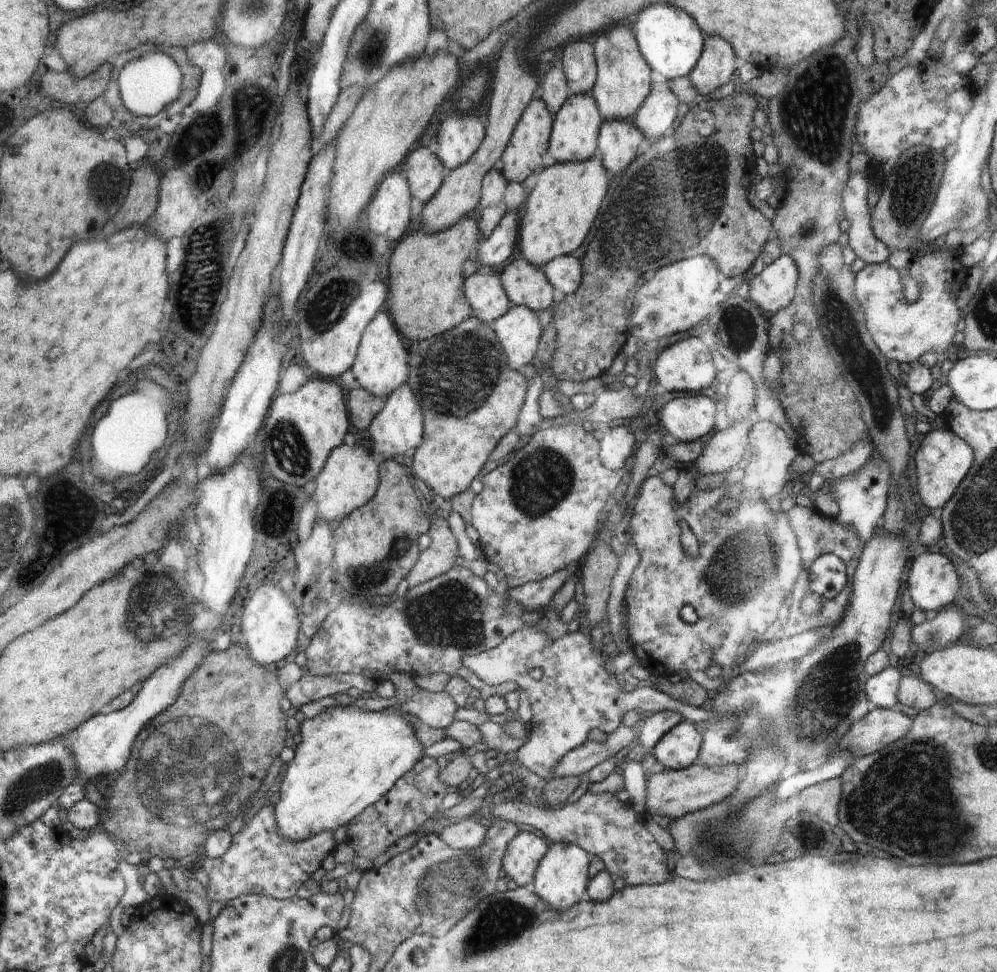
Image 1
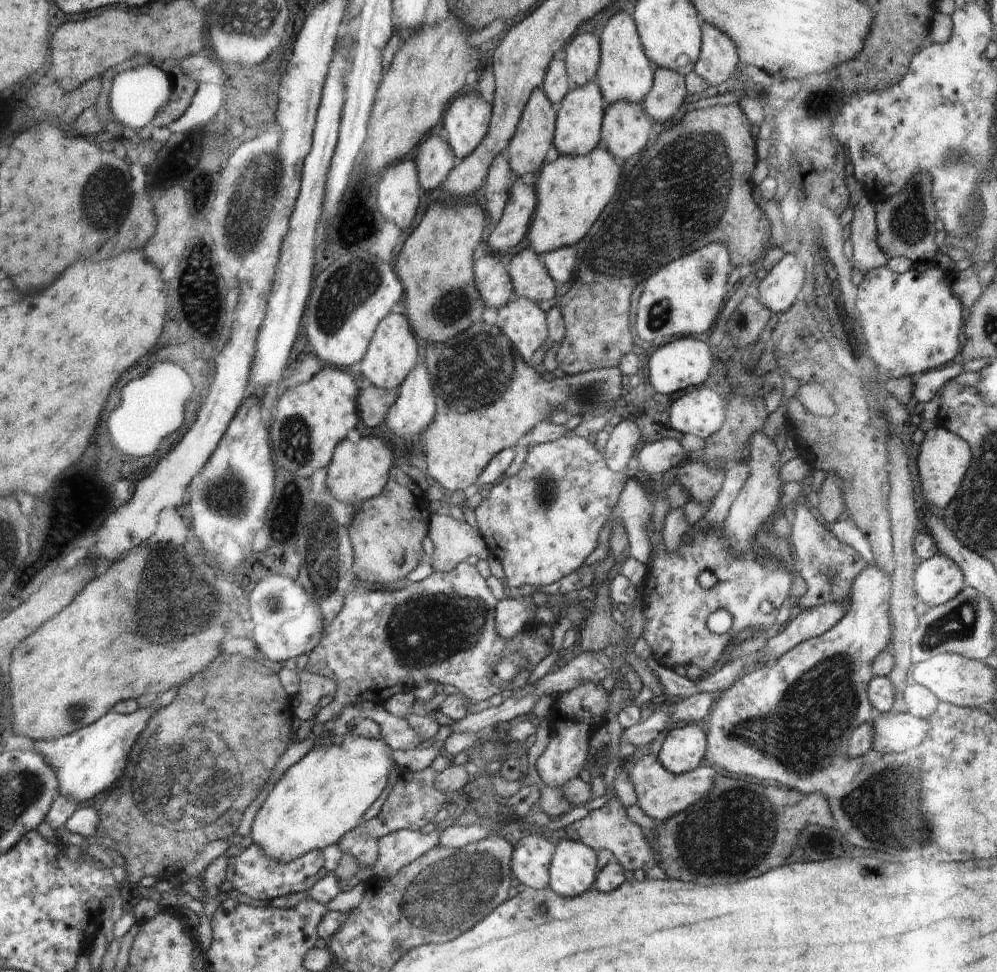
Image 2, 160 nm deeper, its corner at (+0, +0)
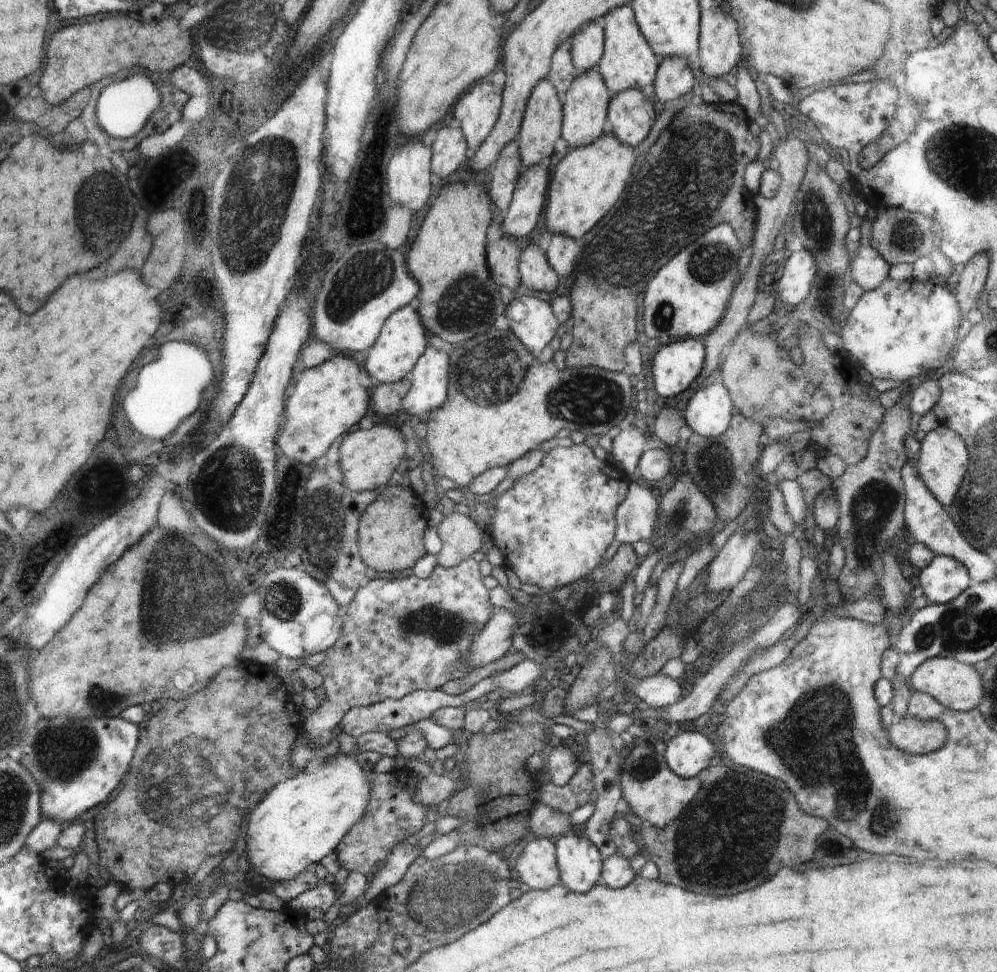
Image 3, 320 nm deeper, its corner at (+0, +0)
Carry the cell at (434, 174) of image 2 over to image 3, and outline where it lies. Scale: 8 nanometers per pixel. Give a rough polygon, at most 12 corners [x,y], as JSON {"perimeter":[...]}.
{"perimeter":[[449,124],[432,144],[432,172],[452,174],[466,160],[463,130]]}

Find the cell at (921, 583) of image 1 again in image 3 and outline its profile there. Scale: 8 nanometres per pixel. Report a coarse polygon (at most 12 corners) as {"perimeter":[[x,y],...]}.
{"perimeter":[[934,555],[916,573],[923,594],[948,604],[970,586],[967,568]]}

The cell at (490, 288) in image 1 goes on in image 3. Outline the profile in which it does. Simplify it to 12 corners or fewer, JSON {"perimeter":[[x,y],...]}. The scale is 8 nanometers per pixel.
{"perimeter":[[504,236],[488,244],[492,280],[513,292],[522,282],[520,250]]}

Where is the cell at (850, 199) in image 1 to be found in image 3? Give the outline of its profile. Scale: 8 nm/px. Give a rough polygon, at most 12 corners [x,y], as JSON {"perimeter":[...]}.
{"perimeter":[[861,222],[861,246],[849,278],[865,291],[888,278],[890,265],[869,243],[870,224]]}

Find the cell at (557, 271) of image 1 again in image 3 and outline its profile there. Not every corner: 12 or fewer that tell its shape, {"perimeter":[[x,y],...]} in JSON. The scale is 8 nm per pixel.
{"perimeter":[[565,234],[550,238],[547,258],[567,278],[578,258],[577,242]]}

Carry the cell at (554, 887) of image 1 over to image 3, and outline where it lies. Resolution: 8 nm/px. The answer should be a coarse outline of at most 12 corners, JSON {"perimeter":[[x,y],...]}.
{"perimeter":[[587,837],[556,842],[561,884],[602,884],[604,856]]}

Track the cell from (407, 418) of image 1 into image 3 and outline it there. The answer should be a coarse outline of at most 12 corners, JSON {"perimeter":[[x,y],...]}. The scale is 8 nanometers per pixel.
{"perimeter":[[433,345],[410,372],[405,410],[444,404],[451,355]]}

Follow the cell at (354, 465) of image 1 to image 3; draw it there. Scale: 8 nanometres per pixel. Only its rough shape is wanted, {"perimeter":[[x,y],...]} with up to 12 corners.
{"perimeter":[[400,429],[348,434],[340,464],[353,491],[376,491],[404,456]]}

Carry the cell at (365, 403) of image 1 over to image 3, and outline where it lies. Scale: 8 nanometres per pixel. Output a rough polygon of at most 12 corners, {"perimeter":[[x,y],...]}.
{"perimeter":[[409,376],[392,384],[376,383],[374,411],[400,412],[410,389]]}

